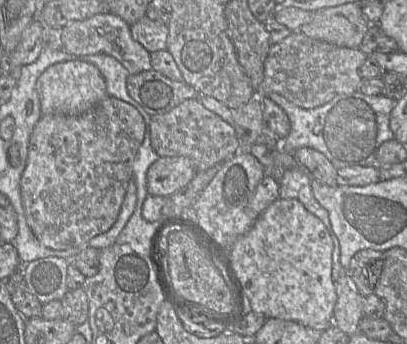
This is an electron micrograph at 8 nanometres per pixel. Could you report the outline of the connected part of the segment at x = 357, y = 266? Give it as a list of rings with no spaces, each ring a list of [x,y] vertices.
[[[374,249],[358,251],[351,259],[347,270],[356,291],[363,297],[374,293],[383,268],[383,252]]]

